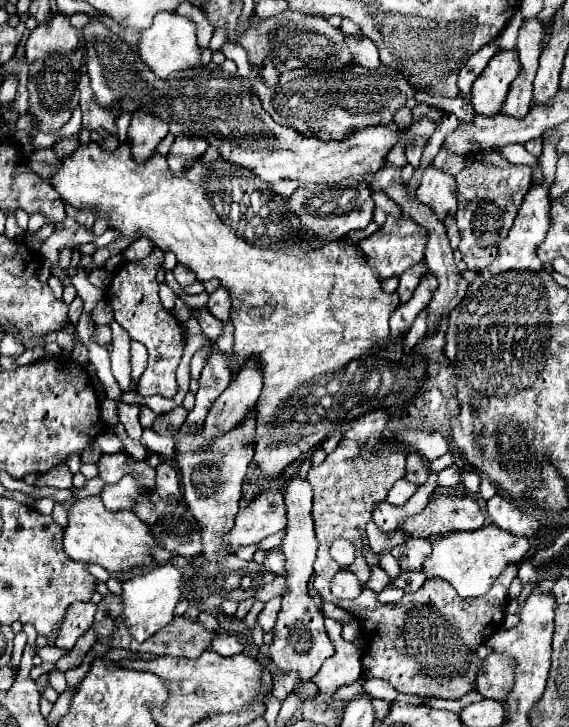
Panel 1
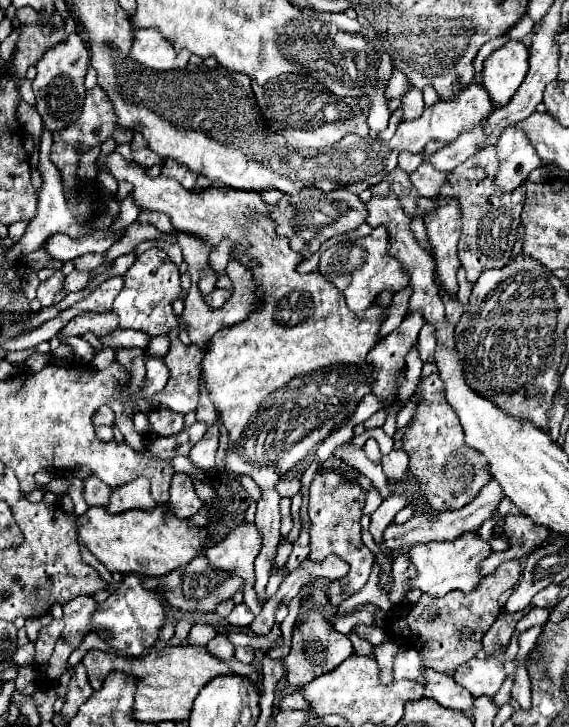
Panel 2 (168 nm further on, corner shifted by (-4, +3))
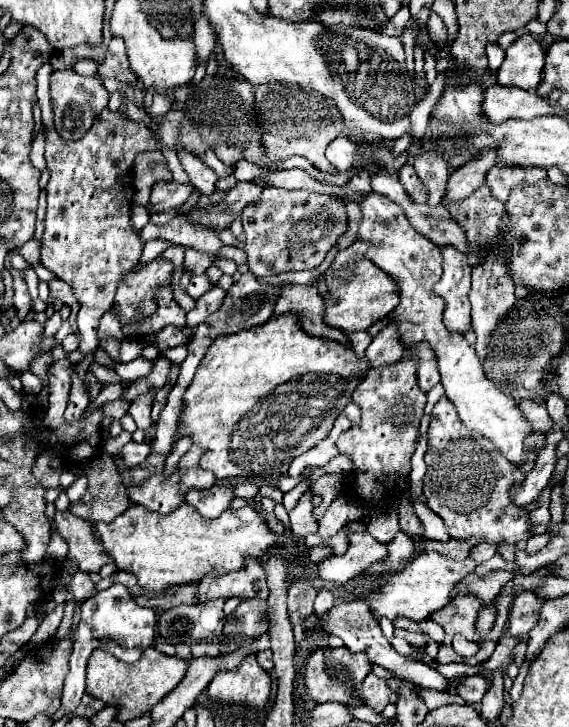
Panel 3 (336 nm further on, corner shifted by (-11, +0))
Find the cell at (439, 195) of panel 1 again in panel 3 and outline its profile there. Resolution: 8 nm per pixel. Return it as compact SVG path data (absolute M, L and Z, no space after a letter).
M440 247L444 275L434 287L446 299L444 325L448 331L464 333L470 327L470 265L464 253L454 247Z

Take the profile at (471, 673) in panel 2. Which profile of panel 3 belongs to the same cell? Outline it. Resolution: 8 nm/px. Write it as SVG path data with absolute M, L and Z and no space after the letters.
M472 675L472 677L466 677L456 693L462 695L462 699L468 703L468 705L478 705L482 701L482 697L486 695L486 691L490 689L490 679L484 677L484 675Z

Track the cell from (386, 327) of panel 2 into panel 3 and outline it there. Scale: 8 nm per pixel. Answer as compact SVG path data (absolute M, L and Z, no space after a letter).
M396 321L388 323L370 343L366 349L366 357L372 363L372 367L388 365L398 361L404 355L404 345L400 341L400 331L396 329Z

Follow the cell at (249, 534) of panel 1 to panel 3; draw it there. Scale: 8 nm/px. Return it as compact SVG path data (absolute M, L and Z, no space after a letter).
M248 557L240 571L224 575L208 575L198 587L200 601L210 601L218 597L242 597L242 599L266 599L268 587L262 571L262 563L256 557Z

